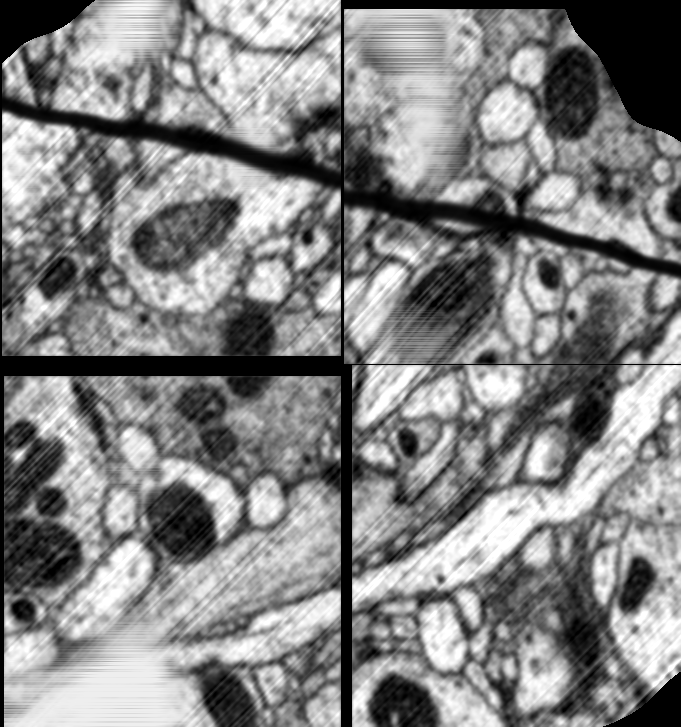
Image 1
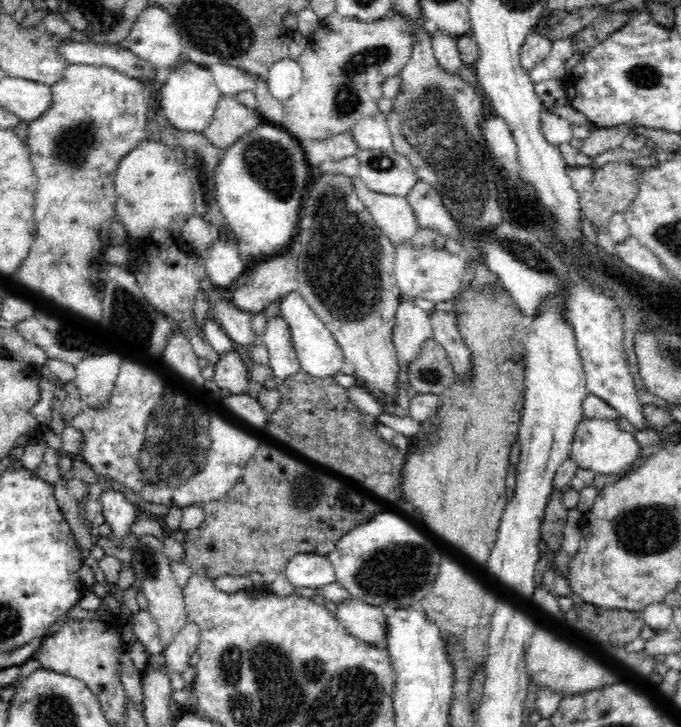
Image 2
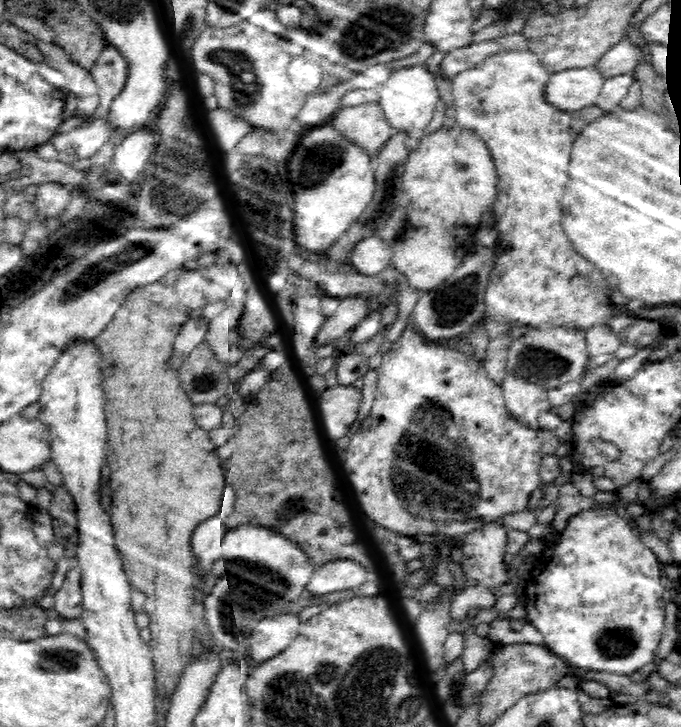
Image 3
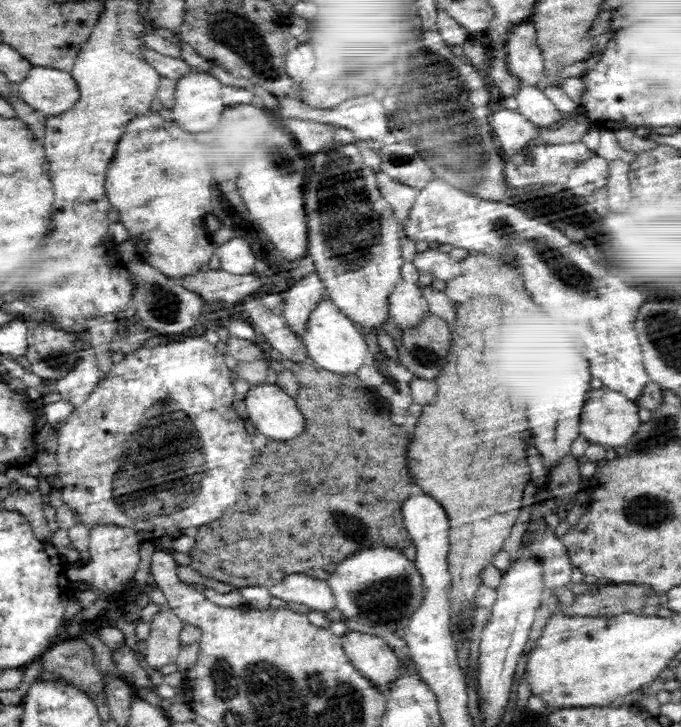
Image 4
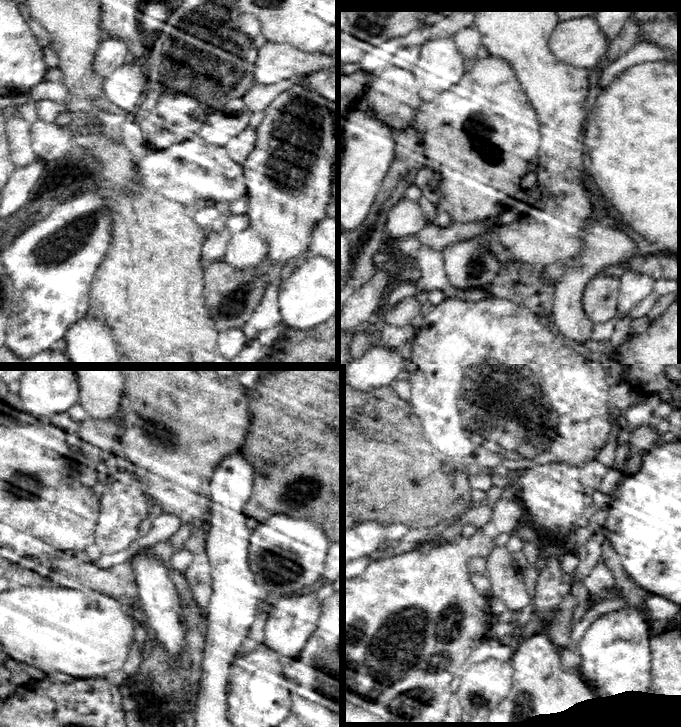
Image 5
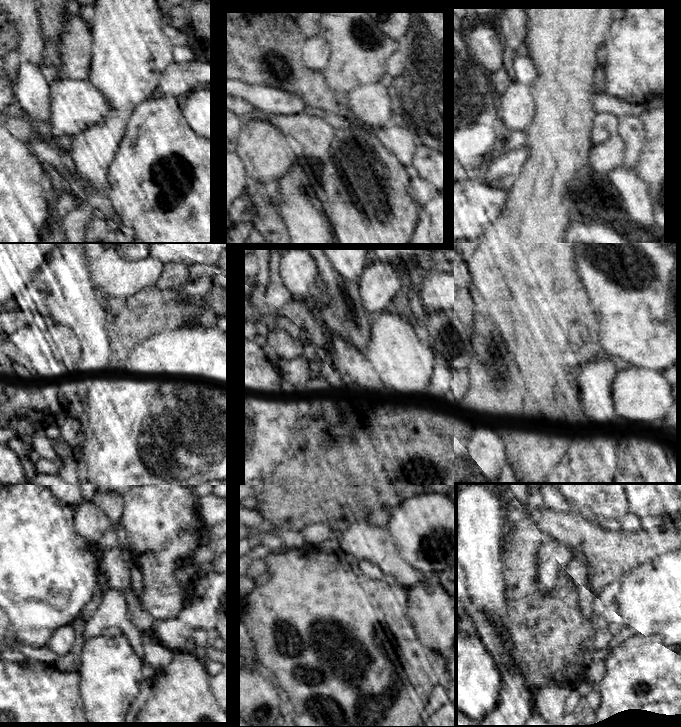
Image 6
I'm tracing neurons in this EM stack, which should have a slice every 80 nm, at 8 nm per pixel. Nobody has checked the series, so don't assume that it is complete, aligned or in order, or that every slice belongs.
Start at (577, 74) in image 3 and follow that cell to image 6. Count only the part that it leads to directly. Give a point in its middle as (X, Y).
(75, 105)

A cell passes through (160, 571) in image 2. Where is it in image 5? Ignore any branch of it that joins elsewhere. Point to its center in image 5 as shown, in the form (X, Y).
(505, 572)

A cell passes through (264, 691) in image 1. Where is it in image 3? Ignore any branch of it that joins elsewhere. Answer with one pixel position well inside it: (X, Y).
(67, 601)

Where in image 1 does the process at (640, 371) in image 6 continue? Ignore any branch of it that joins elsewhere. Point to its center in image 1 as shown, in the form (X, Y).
(441, 639)

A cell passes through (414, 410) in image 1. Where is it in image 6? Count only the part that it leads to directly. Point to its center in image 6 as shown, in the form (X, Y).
(442, 291)

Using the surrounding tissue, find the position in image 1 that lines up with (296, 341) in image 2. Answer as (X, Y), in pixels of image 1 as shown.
(365, 305)

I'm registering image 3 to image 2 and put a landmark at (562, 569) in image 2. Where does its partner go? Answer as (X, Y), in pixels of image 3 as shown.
(49, 569)

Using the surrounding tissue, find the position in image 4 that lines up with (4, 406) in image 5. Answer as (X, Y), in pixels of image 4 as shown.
(652, 432)

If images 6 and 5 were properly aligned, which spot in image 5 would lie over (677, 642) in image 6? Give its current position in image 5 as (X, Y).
(67, 673)

